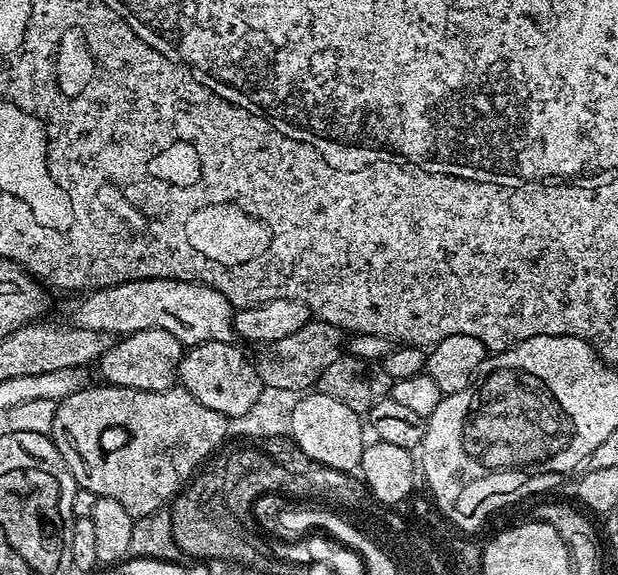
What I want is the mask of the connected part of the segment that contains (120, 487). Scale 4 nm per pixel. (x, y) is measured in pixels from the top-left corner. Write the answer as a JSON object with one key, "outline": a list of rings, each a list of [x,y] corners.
{"outline":[[[101,384],[90,389],[80,387],[74,394],[57,402],[51,430],[53,445],[80,488],[91,491],[97,498],[110,497],[115,503],[123,503],[135,519],[152,517],[172,502],[206,464],[204,461],[224,443],[231,425],[230,418],[219,411],[211,411],[211,407],[203,407],[203,403],[199,403],[199,399],[192,397],[184,387],[152,393]]]}

